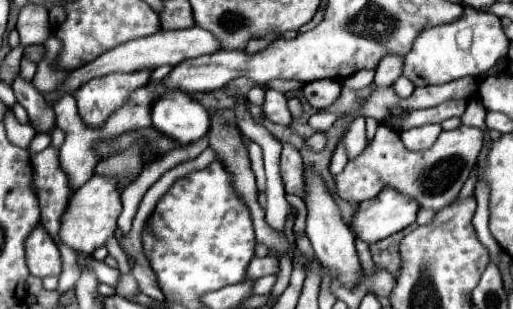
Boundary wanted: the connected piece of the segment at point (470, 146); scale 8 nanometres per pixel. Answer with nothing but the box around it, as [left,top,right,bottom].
[337,124,483,210]

